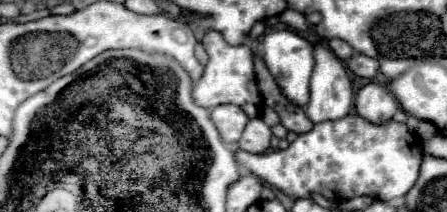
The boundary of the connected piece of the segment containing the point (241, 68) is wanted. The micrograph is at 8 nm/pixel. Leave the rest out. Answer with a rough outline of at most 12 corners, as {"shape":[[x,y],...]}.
{"shape":[[207,32],[205,74],[193,88],[203,108],[241,106],[257,118],[263,102],[247,44]]}

